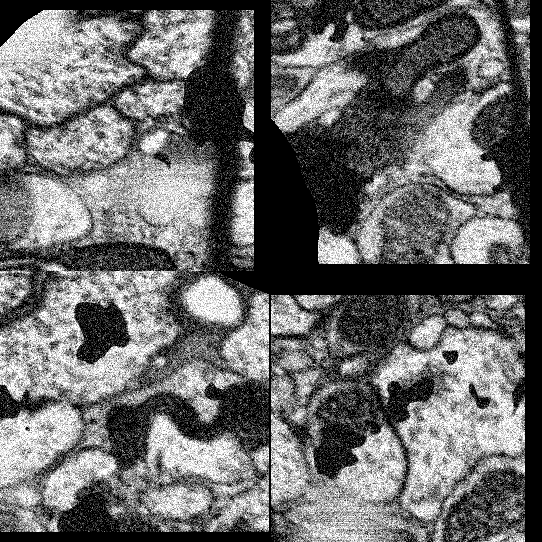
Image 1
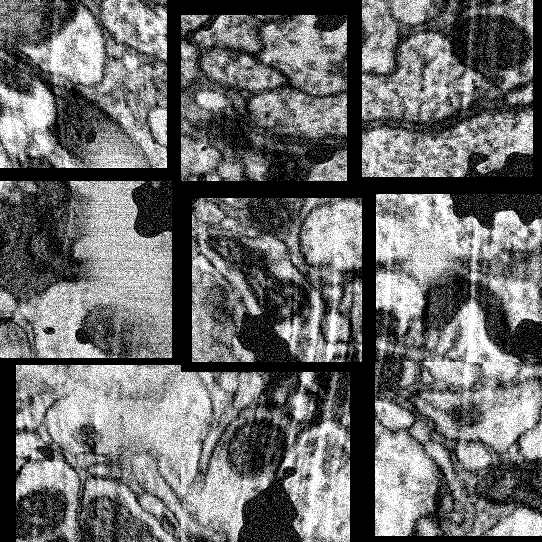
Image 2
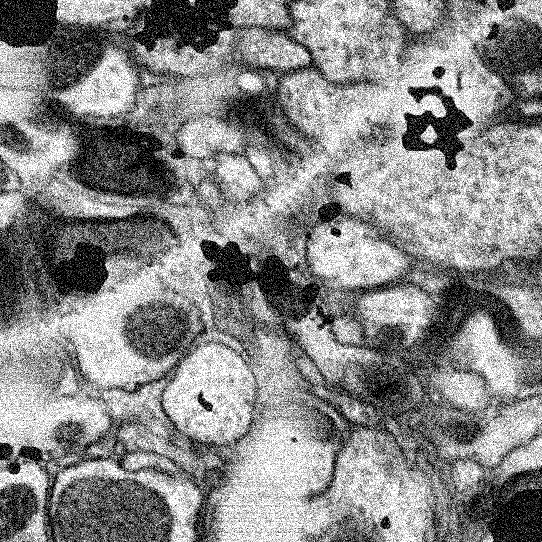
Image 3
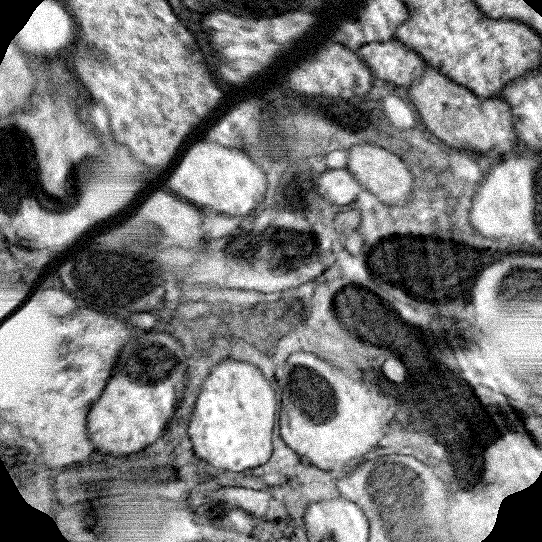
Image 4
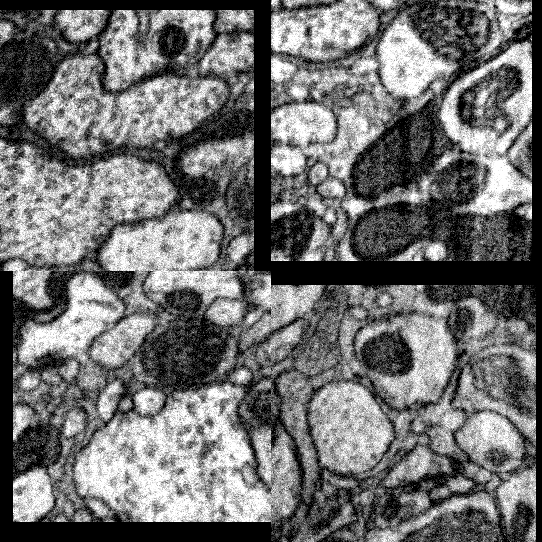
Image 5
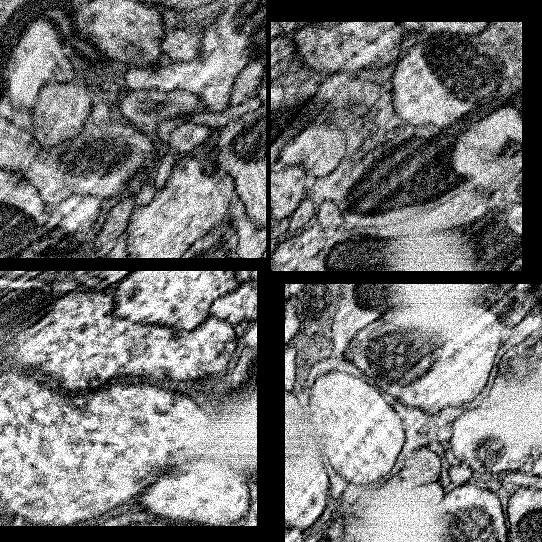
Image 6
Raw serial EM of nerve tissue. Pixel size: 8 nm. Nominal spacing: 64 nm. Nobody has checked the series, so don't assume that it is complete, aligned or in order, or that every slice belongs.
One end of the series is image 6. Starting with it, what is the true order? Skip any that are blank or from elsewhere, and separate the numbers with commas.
6, 3, 2, 1, 4, 5

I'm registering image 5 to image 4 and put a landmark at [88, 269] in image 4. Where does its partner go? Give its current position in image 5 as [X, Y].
[156, 358]

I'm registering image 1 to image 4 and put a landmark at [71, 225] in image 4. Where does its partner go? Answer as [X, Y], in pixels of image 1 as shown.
[186, 454]

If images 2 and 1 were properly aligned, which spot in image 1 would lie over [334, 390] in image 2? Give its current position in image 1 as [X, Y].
[374, 332]

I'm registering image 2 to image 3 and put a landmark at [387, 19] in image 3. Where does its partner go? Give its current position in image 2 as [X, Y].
[377, 19]

